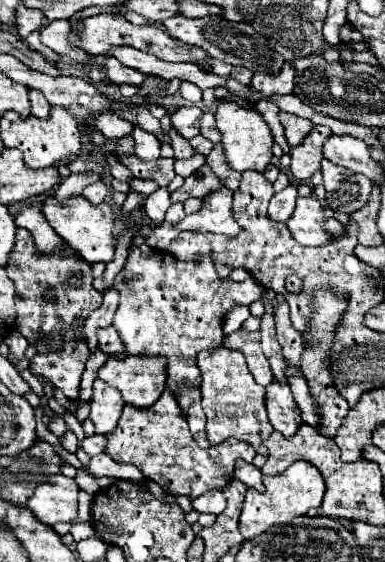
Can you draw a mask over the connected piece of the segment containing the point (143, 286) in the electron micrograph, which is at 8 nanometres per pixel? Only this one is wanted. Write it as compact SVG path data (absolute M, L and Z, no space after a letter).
M130 245L130 255L126 259L124 269L116 277L114 287L120 291L120 305L116 309L112 325L120 333L126 353L140 355L148 353L148 357L166 357L168 365L168 379L166 387L178 395L180 387L200 387L200 369L196 365L196 355L202 349L216 349L222 345L224 331L222 331L222 319L234 305L250 305L252 301L260 299L262 287L250 277L244 283L236 283L232 279L220 279L214 267L214 261L204 255L194 261L180 261L170 253L152 249L148 245L134 247Z

